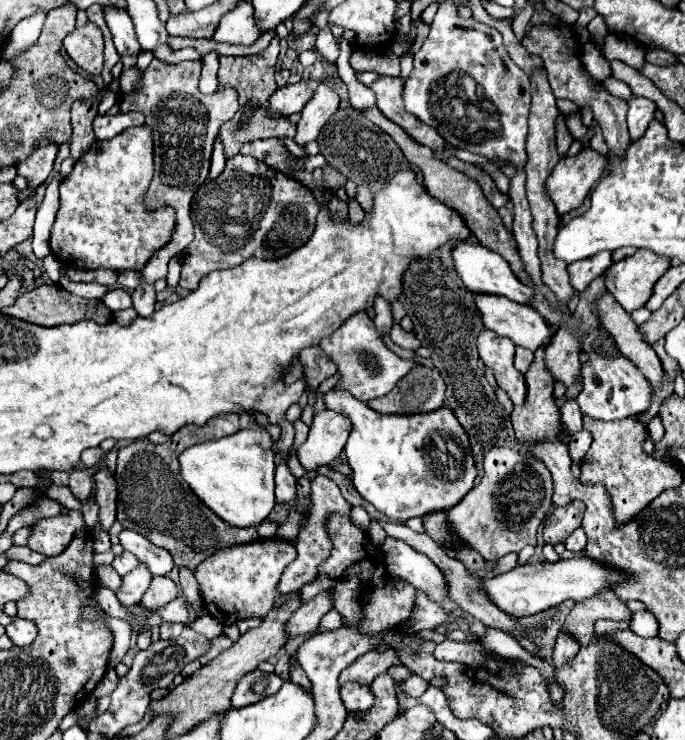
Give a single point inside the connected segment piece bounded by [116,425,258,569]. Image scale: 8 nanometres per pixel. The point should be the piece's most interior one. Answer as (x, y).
(152, 500)

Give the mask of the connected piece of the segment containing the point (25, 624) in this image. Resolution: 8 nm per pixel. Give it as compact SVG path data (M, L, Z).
M14 617L14 621L6 627L6 635L14 641L14 645L26 647L36 639L36 625L32 625L28 619Z

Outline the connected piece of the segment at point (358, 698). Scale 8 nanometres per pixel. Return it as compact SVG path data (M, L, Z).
M354 681L346 683L340 689L340 697L348 711L368 711L376 699L376 697L372 697L370 685L356 685Z

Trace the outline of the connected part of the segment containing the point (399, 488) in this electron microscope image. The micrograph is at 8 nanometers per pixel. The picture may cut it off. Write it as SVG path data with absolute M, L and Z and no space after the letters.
M336 389L324 395L324 403L328 409L340 409L352 419L354 427L344 447L348 463L354 471L352 483L356 491L388 519L406 523L406 519L424 517L436 511L450 511L462 501L466 491L474 487L476 469L472 469L472 465L462 475L458 475L458 471L450 473L444 457L436 453L434 433L440 433L442 437L458 437L454 441L460 447L468 447L464 443L468 435L464 435L466 431L456 421L456 415L450 407L442 407L432 413L416 413L412 417L380 415L366 403L354 399L348 391Z

